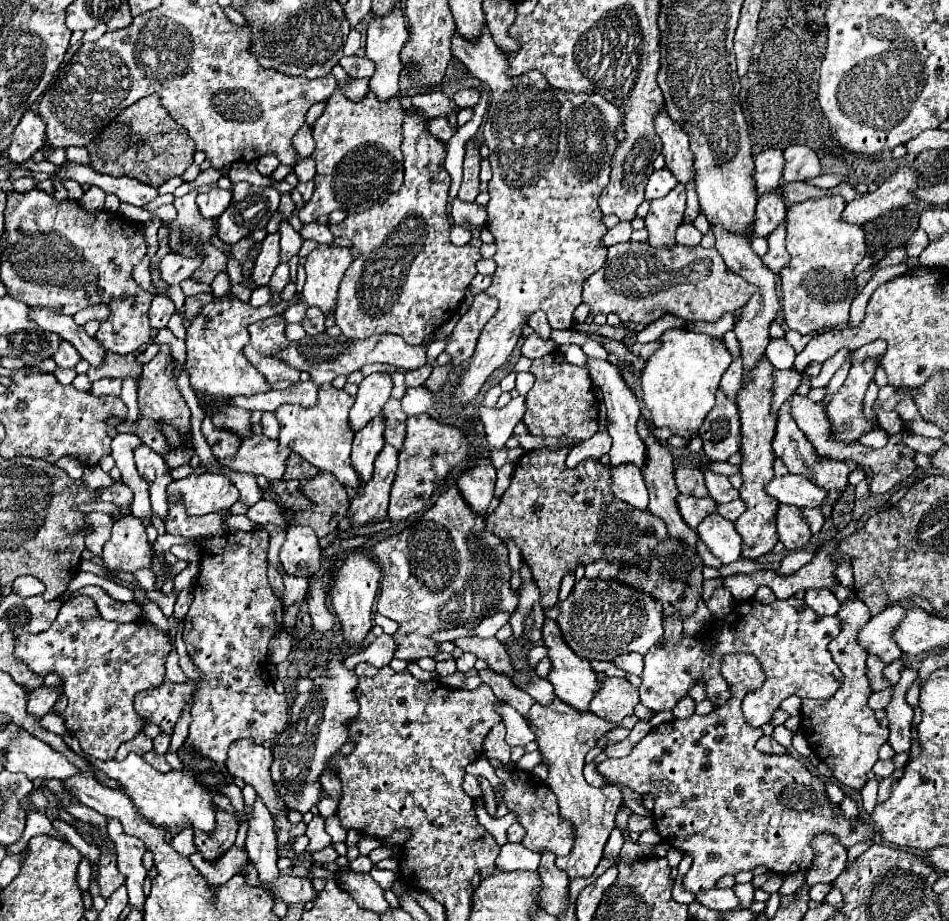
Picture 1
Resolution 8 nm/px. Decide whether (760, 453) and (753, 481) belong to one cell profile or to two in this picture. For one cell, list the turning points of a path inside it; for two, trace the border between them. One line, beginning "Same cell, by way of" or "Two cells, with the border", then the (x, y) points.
Same cell, by way of (762, 462)

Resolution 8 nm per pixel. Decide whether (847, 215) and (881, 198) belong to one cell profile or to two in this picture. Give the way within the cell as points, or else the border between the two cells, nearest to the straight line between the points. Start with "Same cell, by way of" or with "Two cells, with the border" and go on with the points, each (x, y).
Same cell, by way of (865, 206)

